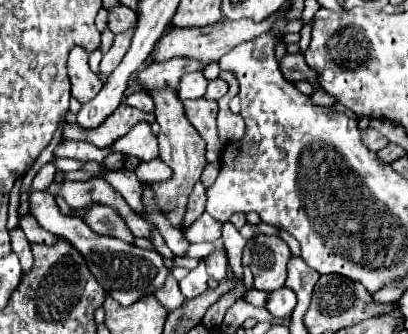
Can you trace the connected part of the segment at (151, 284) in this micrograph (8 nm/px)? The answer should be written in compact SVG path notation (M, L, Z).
M33 191L29 195L29 213L37 219L37 223L45 231L69 239L69 243L85 257L91 275L123 307L133 305L143 295L157 293L163 287L163 283L165 283L165 279L169 275L169 269L163 265L163 259L161 259L159 253L147 251L147 249L139 249L139 247L129 245L125 241L119 241L119 239L113 239L113 237L101 237L101 235L93 233L85 225L85 221L81 217L63 215L59 211L57 203L55 203L55 197L51 193L47 193L47 191Z

